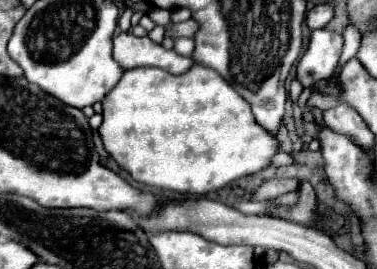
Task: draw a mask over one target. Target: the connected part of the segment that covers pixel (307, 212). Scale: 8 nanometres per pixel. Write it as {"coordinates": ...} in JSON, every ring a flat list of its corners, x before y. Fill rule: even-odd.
{"coordinates":[[303,181,299,185,299,191,301,191,301,195,299,195,299,201,295,207,291,207,291,209,279,207,275,213,283,219,289,219,289,221,295,221,301,225,315,225,315,221,313,221,313,215,315,215,313,211,315,211,315,203,317,203,315,191,313,191,311,183,307,183,307,181]]}

